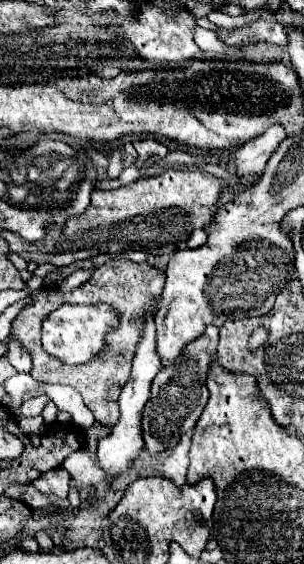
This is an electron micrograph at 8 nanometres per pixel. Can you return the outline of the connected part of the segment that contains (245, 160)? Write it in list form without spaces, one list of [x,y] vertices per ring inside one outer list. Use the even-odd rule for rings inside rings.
[[[273,125],[271,129],[267,129],[263,135],[243,143],[237,151],[235,151],[235,173],[239,177],[239,185],[247,187],[251,177],[261,175],[267,159],[271,157],[271,153],[277,149],[277,145],[285,139],[285,131],[281,125]]]

